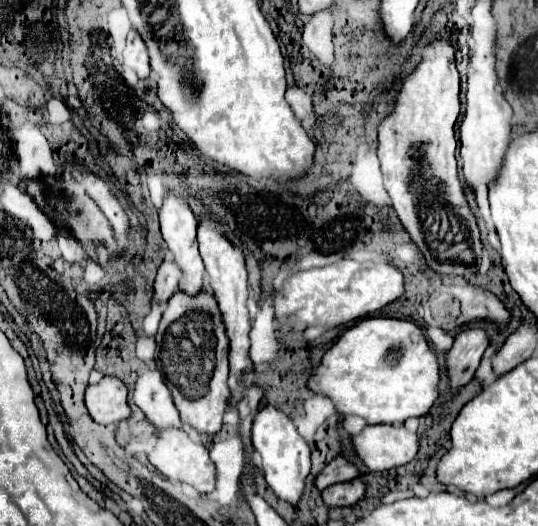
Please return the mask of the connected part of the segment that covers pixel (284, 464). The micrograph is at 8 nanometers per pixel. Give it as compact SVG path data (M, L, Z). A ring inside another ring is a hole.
M264 406L256 414L252 424L252 444L262 458L262 472L264 472L266 484L274 490L274 494L280 500L292 506L298 506L304 494L306 476L310 474L310 448L304 442L304 438L298 434L292 420L284 412L272 406Z

